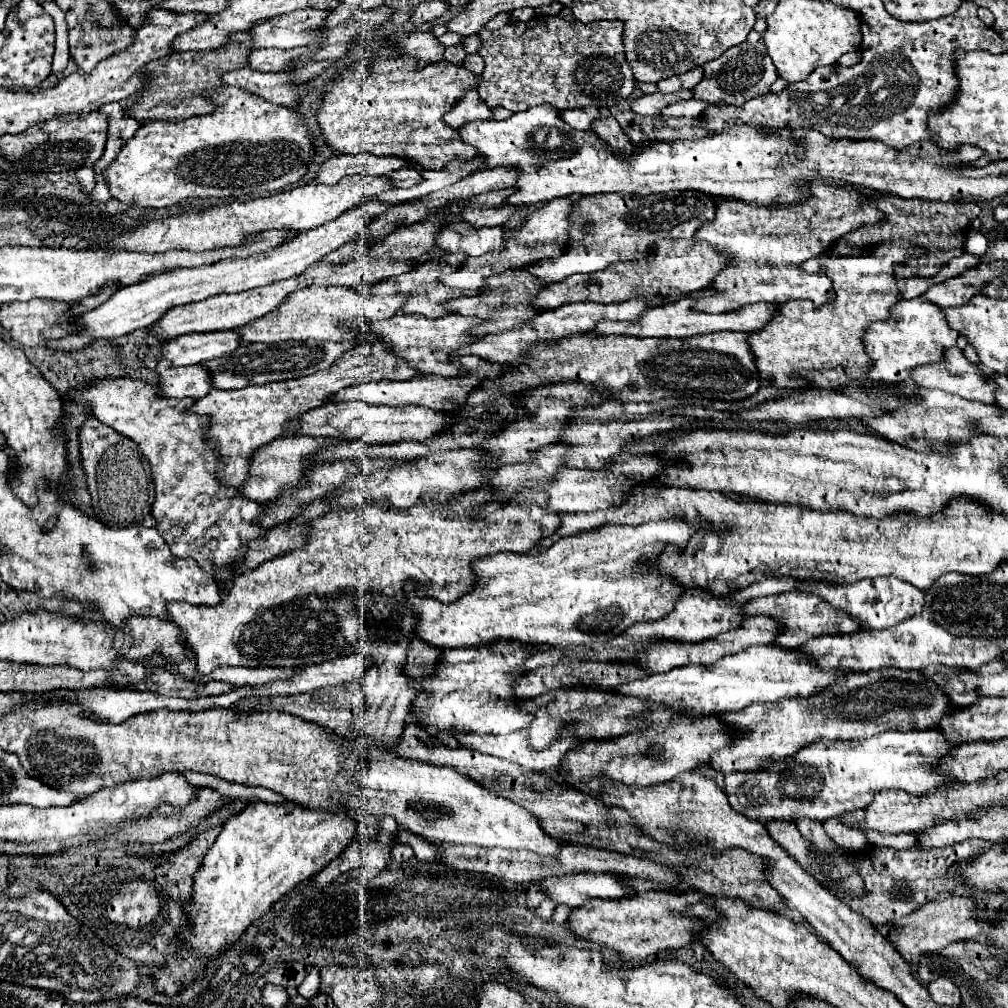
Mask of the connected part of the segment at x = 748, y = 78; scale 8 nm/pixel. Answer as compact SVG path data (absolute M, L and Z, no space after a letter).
M744 42L734 48L728 48L720 58L702 64L702 70L704 70L704 78L692 88L692 94L696 100L704 100L708 104L742 106L750 98L768 94L770 84L778 80L778 74L774 74L772 58L766 54L766 48L762 46L762 42L756 42L756 44Z

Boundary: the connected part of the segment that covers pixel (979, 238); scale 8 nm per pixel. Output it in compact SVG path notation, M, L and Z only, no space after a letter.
M970 230L968 232L968 238L966 238L966 252L974 254L974 256L982 256L988 247L988 240L982 236L981 232L974 232Z

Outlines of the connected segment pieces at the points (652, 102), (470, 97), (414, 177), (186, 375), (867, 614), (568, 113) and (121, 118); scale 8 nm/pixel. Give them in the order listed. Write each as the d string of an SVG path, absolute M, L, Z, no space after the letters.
M678 90L678 92L672 92L672 94L654 92L654 94L644 94L644 96L636 98L636 100L632 100L630 108L636 114L642 114L642 116L658 116L658 110L662 110L662 106L668 106L670 102L690 100L690 98L692 98L690 90Z
M468 88L464 96L458 98L458 102L452 106L452 110L444 114L444 122L454 130L460 130L472 120L490 120L490 118L492 118L492 110L480 100L474 88Z
M406 166L406 168L400 168L400 170L394 170L394 172L386 174L386 178L390 178L392 186L410 188L410 186L416 186L420 182L420 170L412 168L412 166Z
M160 360L158 370L154 370L158 376L160 396L164 398L202 398L212 386L206 382L206 370L202 366L170 366L170 362Z
M878 578L878 580L862 580L854 584L826 584L826 582L800 582L800 592L814 594L822 600L826 600L832 608L846 612L850 618L854 618L860 628L864 630L888 630L902 622L904 618L910 618L914 614L920 614L924 608L924 596L926 592L918 590L916 586L902 582L898 578Z
M586 106L586 108L574 108L574 110L560 110L560 118L574 130L590 130L590 122L598 118L598 110Z
M111 102L102 106L102 112L108 114L108 140L106 140L106 150L120 152L120 146L124 144L124 138L130 138L138 130L138 122L134 118L129 118L122 112L124 102Z

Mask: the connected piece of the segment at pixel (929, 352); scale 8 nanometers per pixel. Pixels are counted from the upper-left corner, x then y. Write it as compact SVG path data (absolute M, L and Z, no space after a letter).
M922 296L912 300L900 300L890 308L890 316L886 320L870 324L862 336L862 344L870 360L866 374L872 380L906 382L910 380L910 370L914 366L942 360L942 350L946 346L954 346L956 340L958 332L948 326L942 308L936 308Z

